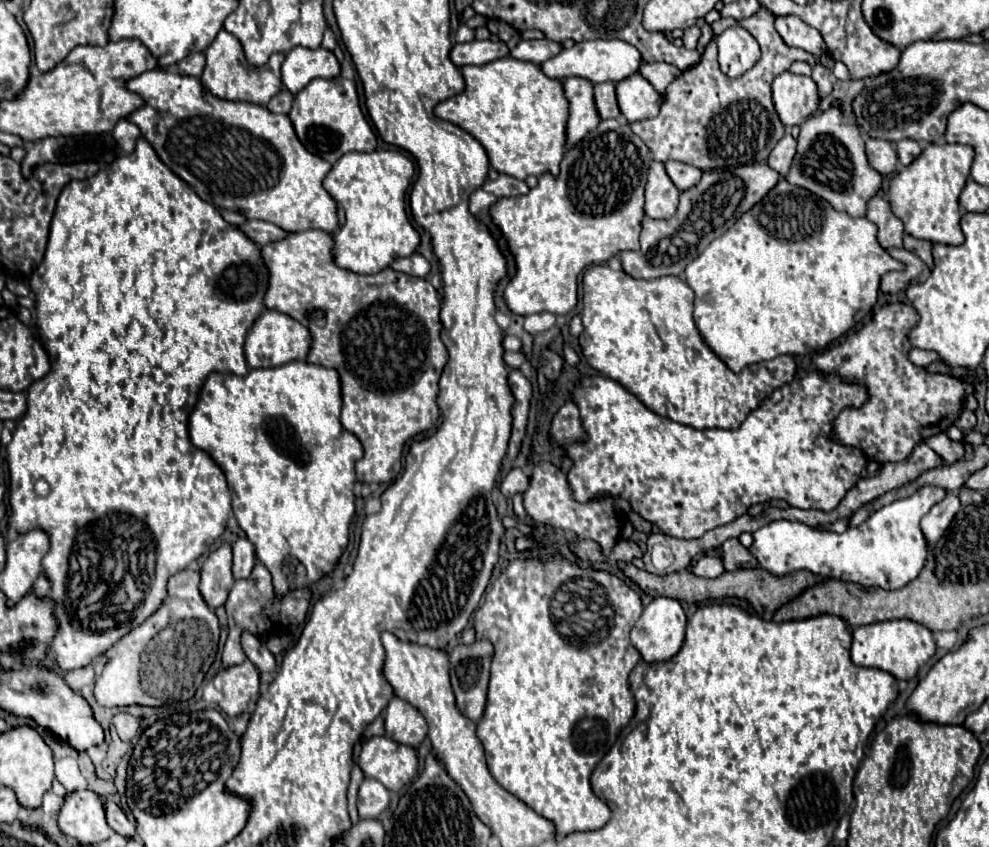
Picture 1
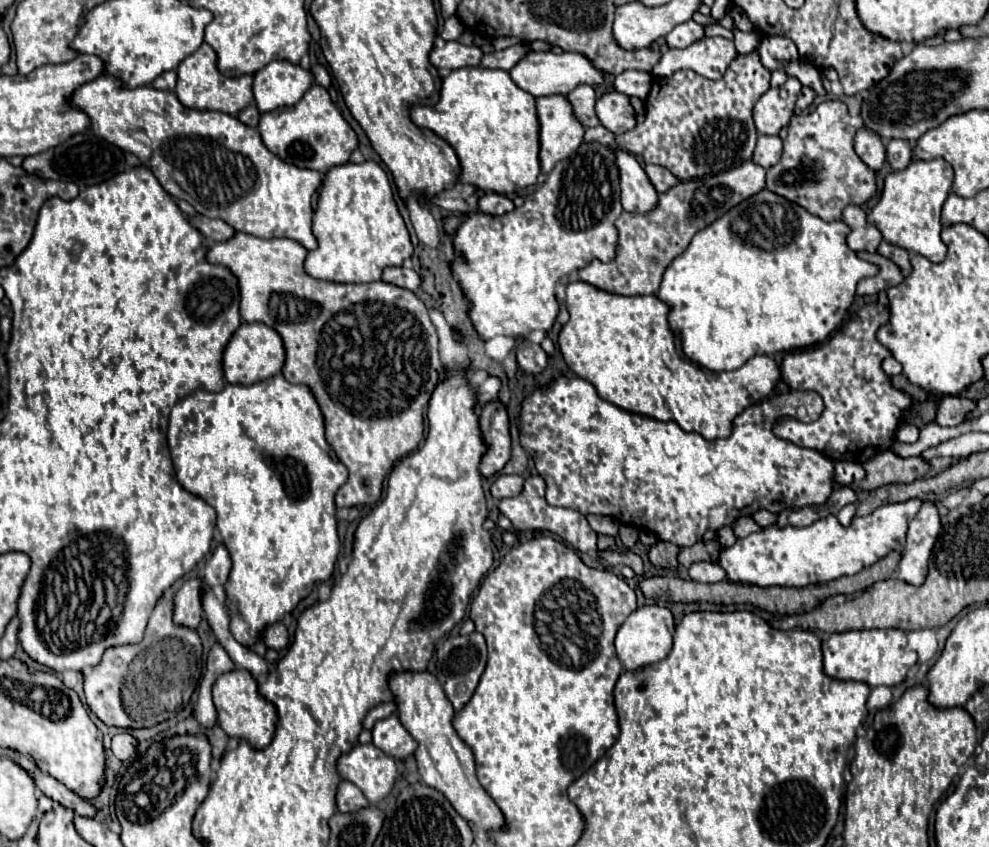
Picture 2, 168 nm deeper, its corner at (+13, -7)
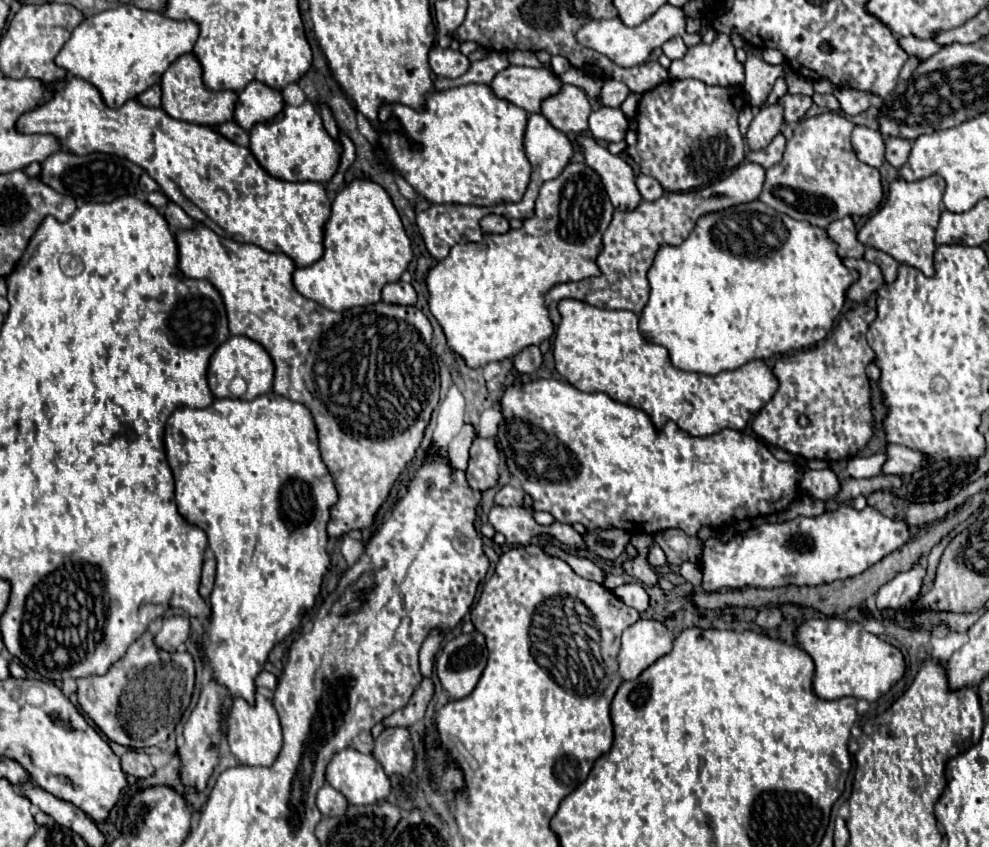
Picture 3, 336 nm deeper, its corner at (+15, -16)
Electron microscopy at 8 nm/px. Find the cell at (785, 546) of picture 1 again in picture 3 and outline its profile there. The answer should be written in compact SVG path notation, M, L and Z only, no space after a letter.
M842 504L838 506L836 510L826 510L824 514L820 516L796 516L794 520L788 520L788 522L780 522L780 524L762 524L762 526L756 526L756 528L750 528L746 532L740 532L736 536L732 536L728 542L722 542L718 538L708 538L704 542L704 548L702 548L702 556L700 556L700 568L702 568L702 588L706 592L716 592L716 590L722 590L722 588L744 588L744 586L756 586L756 588L780 588L784 584L826 584L826 582L832 582L832 580L842 580L842 578L848 578L848 576L856 576L856 574L862 574L866 568L870 568L872 564L876 564L878 560L882 560L884 556L888 556L890 552L894 552L896 548L904 546L908 542L908 524L904 524L904 520L892 520L892 518L886 518L882 516L876 508L872 506L866 506L864 510L856 510L854 506L850 504Z

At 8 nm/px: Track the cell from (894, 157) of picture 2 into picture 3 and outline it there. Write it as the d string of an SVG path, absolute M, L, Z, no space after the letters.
M888 138L886 140L886 160L898 170L910 156L912 142L904 138Z

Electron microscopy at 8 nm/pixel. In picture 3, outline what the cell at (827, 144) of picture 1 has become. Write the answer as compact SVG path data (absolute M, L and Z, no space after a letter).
M826 112L798 122L792 140L780 164L766 170L760 202L794 220L806 220L812 226L826 228L844 216L866 216L882 200L880 172L860 162L852 150L850 134L854 124L838 112Z

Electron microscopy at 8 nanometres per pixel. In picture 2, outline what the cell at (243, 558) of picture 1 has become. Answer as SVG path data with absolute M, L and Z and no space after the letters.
M218 545L210 557L210 561L206 561L204 567L204 581L208 587L216 587L216 585L226 585L228 577L230 577L230 569L232 569L232 559L230 553L226 551L224 545Z

